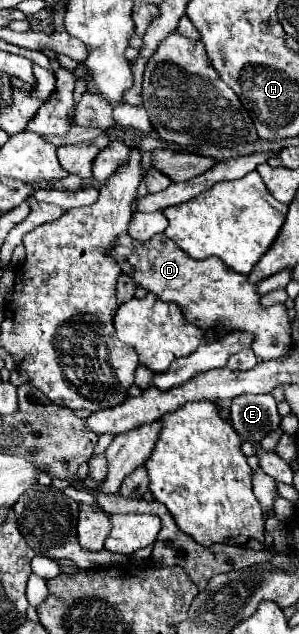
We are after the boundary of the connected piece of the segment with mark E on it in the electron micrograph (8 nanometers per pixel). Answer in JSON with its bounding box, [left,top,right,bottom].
[230,394,280,440]

